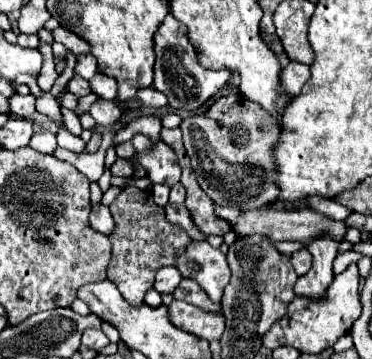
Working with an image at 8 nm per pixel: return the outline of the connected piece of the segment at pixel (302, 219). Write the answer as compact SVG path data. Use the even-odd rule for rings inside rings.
M247 209L235 221L231 221L231 231L239 235L263 235L271 241L299 241L309 243L319 237L331 237L333 241L343 241L347 233L347 225L343 221L333 221L313 209L301 211L275 211L275 209Z

